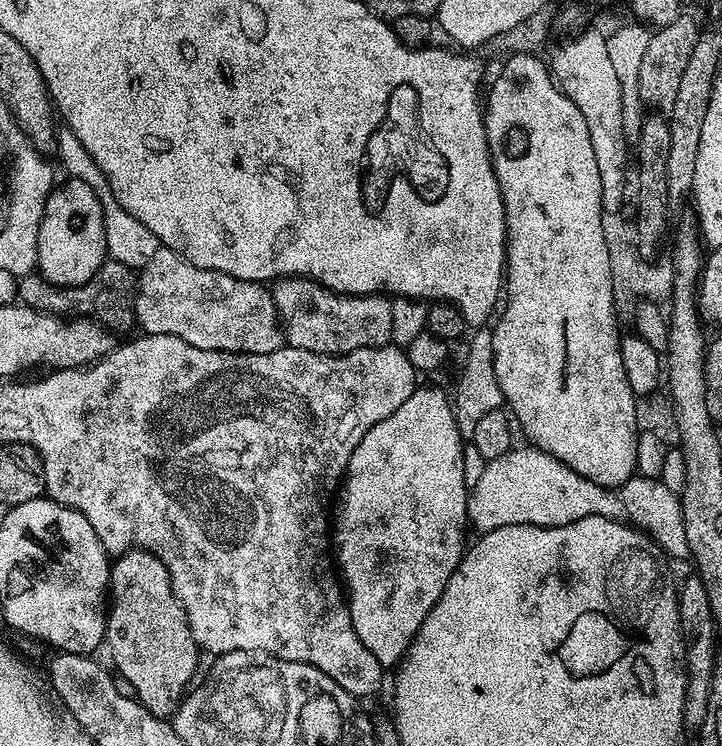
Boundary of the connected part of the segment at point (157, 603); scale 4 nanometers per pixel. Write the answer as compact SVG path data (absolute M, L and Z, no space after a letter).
M110 576L110 607L106 612L106 648L112 651L115 671L129 684L142 706L159 717L171 717L180 707L196 672L198 645L188 625L188 616L174 593L168 576Z

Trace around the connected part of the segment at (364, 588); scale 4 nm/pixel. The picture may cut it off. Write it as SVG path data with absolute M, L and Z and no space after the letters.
M417 386L390 418L382 418L358 442L343 477L344 489L339 489L338 496L344 501L334 512L334 560L346 589L354 630L362 638L362 646L385 670L395 669L403 660L426 614L464 557L470 491L463 481L464 445L449 393L447 396L440 388Z

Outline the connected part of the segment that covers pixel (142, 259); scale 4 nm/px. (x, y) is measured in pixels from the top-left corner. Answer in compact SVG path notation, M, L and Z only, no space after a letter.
M66 126L61 127L56 133L54 156L60 159L60 164L68 171L69 177L86 182L86 186L90 186L90 190L94 190L104 215L107 259L111 263L122 265L126 270L144 268L146 262L150 262L150 258L154 258L154 254L162 246L159 238L150 234L150 230L146 230L146 226L142 226L142 222L138 222L138 218L134 218L134 214L126 214L126 210L122 210L122 206L118 206L114 194L110 190L110 182L106 182L106 174L102 174L102 170L96 165L94 158L90 158L90 154L86 154L86 146L82 146L82 142L78 142L76 135Z

